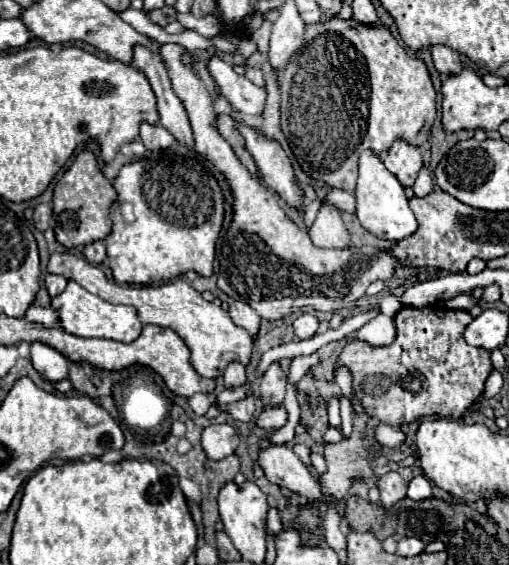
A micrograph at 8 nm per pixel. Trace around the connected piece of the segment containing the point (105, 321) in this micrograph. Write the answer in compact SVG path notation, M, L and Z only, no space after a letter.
M74 280L68 282L66 290L60 296L52 298L52 308L60 310L62 330L68 334L80 336L80 338L106 338L106 340L118 340L118 342L132 342L140 336L142 326L144 326L138 318L136 308L110 304L110 302L90 294Z

